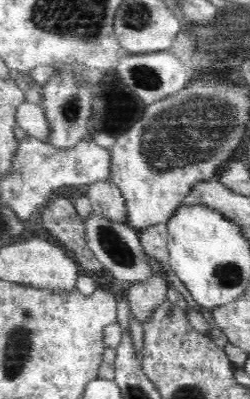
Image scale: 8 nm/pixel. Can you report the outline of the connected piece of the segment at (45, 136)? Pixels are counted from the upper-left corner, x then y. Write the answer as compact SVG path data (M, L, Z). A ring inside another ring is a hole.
M25 102L20 108L17 123L30 137L43 143L50 143L55 134L53 124L49 123L49 116L41 104Z

